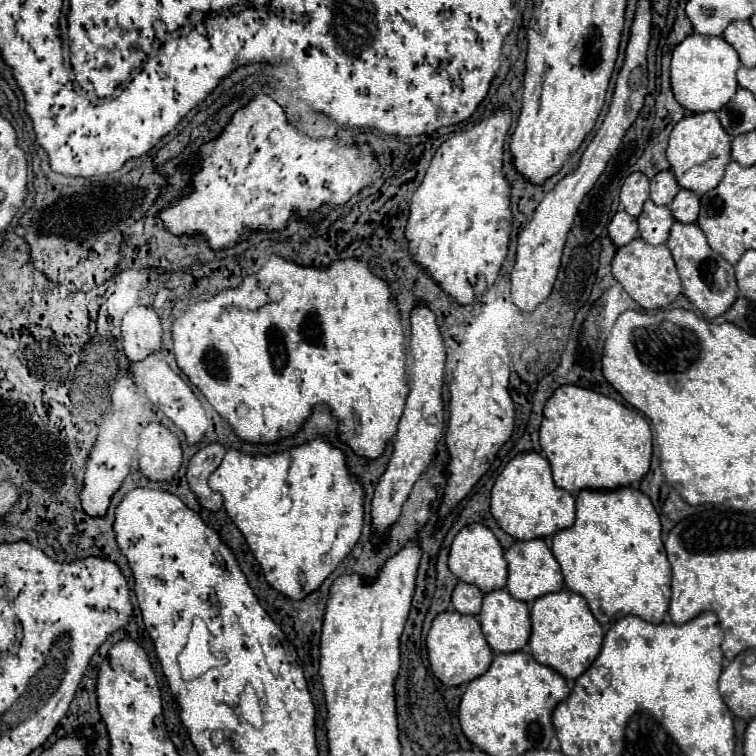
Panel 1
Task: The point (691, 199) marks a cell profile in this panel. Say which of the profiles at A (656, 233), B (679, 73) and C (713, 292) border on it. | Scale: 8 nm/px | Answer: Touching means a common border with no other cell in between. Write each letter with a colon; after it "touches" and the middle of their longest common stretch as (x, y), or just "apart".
A: touches (671, 212)
B: apart
C: touches (685, 222)

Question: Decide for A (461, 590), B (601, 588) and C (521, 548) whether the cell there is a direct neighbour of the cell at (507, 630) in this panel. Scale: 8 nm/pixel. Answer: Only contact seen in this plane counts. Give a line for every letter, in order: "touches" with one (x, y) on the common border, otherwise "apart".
A: touches (481, 604)
B: apart
C: touches (516, 597)

